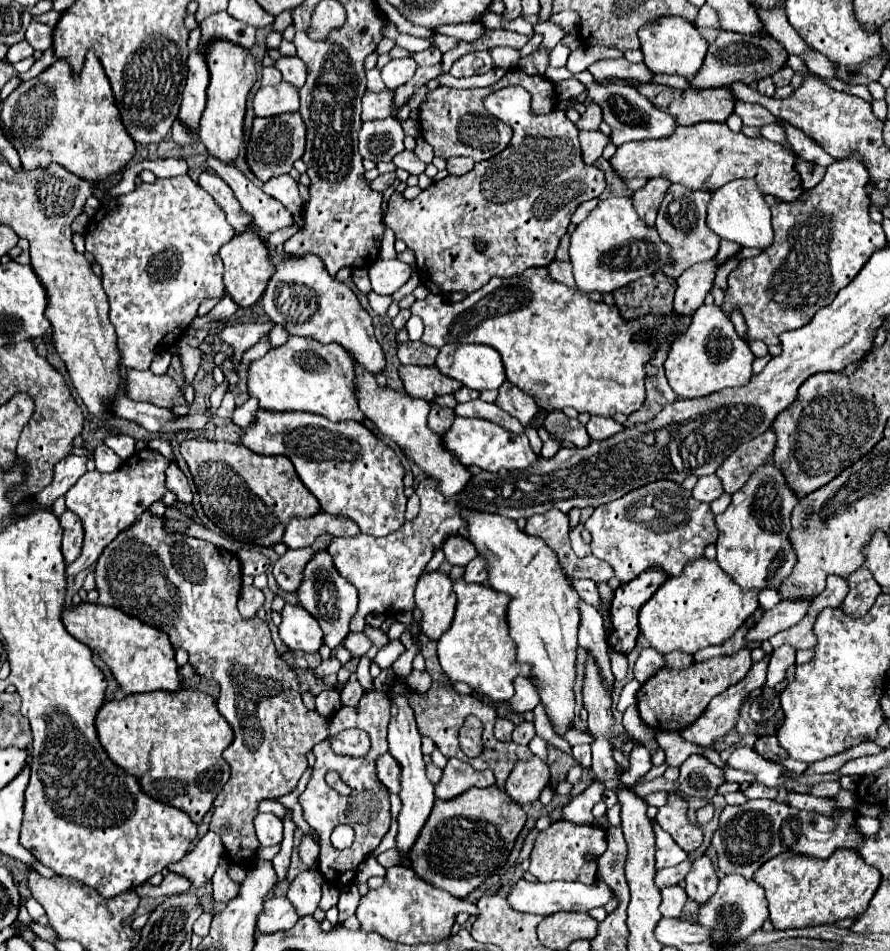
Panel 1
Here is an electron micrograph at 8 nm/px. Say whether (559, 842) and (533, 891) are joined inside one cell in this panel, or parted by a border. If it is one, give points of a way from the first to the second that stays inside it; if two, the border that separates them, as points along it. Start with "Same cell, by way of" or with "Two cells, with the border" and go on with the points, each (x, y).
Two cells, with the border (537, 880), (541, 881), (542, 883), (552, 881), (577, 881), (584, 882), (585, 884), (592, 884), (596, 879)

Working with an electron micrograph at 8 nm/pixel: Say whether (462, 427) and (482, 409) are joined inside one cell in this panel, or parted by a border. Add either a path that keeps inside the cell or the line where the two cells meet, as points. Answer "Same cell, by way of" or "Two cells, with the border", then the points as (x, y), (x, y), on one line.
Two cells, with the border (456, 416), (484, 418), (515, 434), (526, 434)

